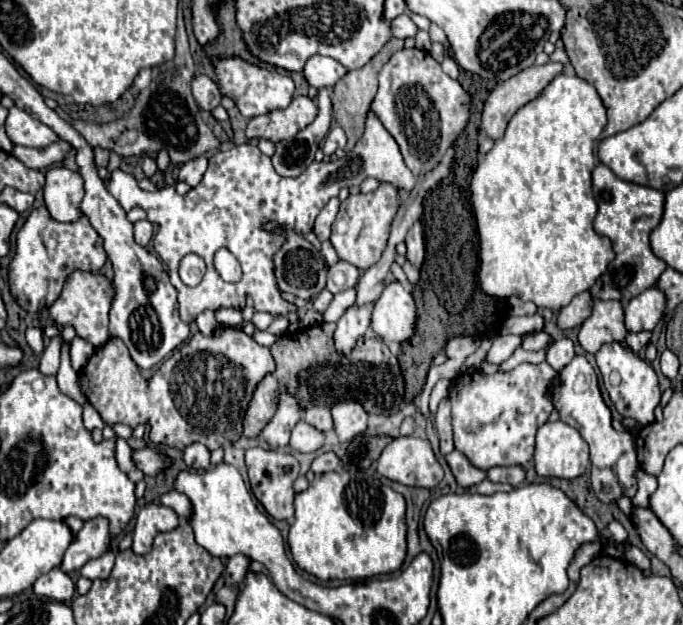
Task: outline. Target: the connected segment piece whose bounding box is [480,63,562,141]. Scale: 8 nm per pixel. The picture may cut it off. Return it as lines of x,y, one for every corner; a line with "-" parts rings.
546,63
546,65
542,65
542,67
528,67
528,69
520,71
518,75
510,77
508,81
496,85
496,87
490,91
488,99
484,101
480,131
484,131
492,141
498,141
498,139
504,135
504,129
506,129
510,117
512,117
522,105
526,105
528,101
536,99
536,97
542,93
542,89
544,89
558,73
562,73
562,65
560,65
560,63

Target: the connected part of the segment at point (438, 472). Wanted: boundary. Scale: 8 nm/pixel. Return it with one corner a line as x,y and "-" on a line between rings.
398,437
384,447
376,471
408,487
436,487
444,471
436,461
430,441
418,437

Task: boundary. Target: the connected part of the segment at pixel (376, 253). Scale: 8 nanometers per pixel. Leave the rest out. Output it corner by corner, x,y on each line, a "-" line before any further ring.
380,183
378,189
372,193
350,195
346,201
342,201
330,235
330,243
336,249
338,257
362,271
378,263
382,251
386,249
396,209
398,209
398,191
390,183

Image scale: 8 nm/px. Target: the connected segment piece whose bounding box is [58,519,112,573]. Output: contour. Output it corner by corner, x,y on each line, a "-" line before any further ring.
92,519
90,523
84,523
84,527
74,535
58,569
62,569
64,573
76,571
86,561
96,559
102,553
106,553
110,543
112,543
112,539
110,539
110,531
106,527
106,519

